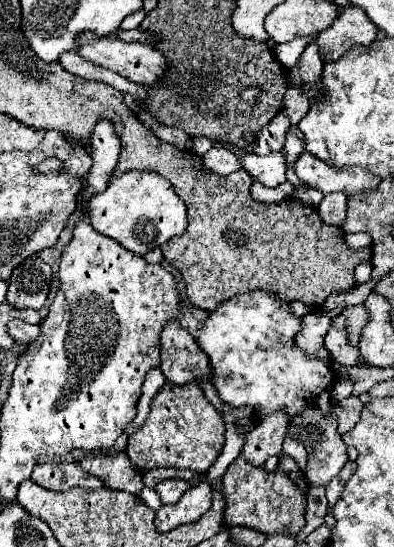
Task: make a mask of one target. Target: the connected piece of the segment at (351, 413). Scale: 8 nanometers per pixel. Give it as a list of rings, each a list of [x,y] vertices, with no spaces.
[[[348,396],[340,402],[336,402],[330,410],[334,414],[334,420],[338,424],[338,434],[346,434],[352,430],[352,426],[358,422],[358,412],[362,410],[362,402],[356,396]]]

